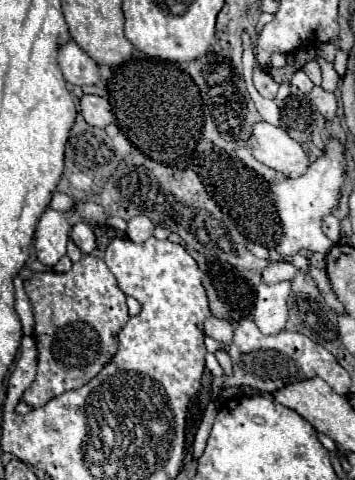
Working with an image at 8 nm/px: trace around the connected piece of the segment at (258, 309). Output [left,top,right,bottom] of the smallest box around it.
[253,282,291,334]

